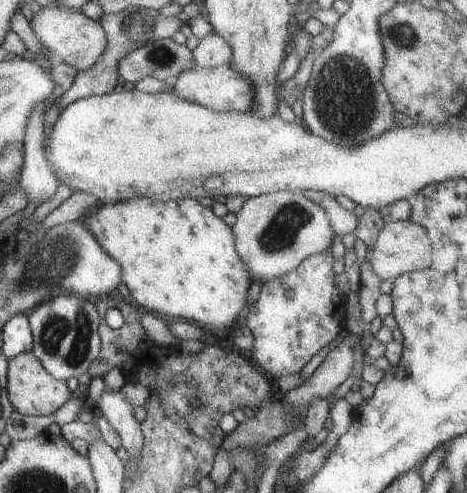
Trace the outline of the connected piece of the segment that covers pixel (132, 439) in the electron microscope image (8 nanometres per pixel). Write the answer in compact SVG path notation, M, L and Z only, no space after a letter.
M122 389L103 391L96 412L107 419L119 435L121 444L129 452L129 460L139 464L139 451L143 445L141 423L134 415L133 407L124 397Z

